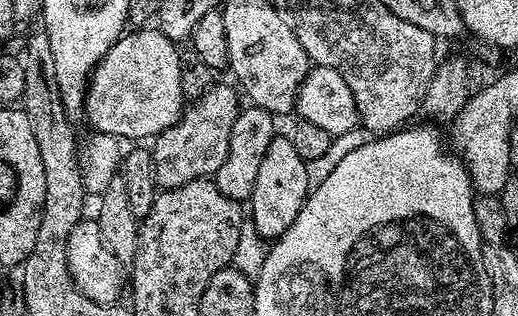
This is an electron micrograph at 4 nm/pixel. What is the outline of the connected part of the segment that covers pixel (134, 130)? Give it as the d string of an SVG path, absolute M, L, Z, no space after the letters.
M157 27L127 31L112 46L112 49L99 62L87 84L85 119L94 126L97 133L114 135L121 140L142 142L152 140L166 129L175 125L182 116L186 99L180 89L181 51L175 41L170 40Z

